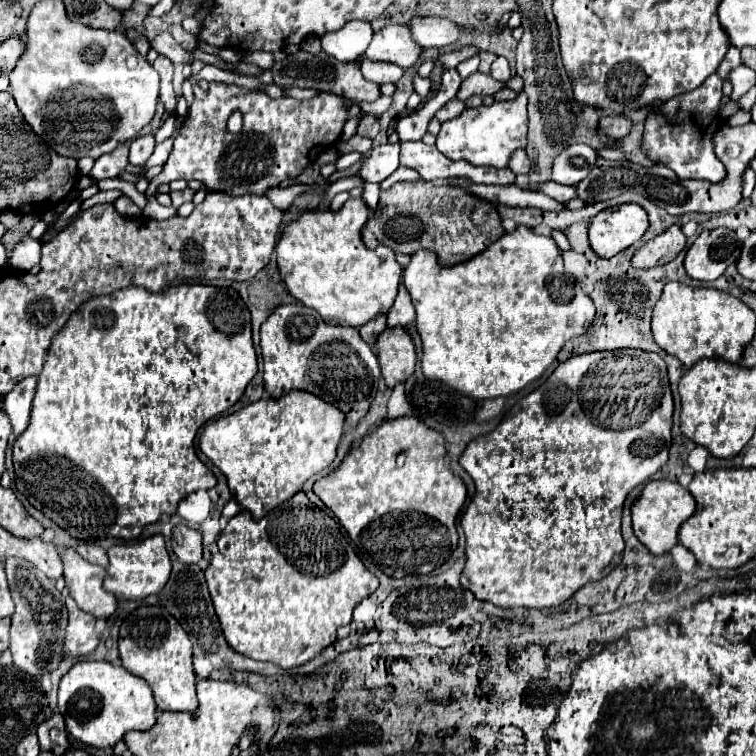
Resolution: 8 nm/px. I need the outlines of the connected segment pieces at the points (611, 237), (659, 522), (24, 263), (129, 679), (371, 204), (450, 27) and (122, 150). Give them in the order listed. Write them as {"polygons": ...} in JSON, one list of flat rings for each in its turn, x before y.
{"polygons":[[[622,204,602,210,592,218,588,236,592,250,610,258,638,242,648,230,648,214,638,204]],[[654,480,644,488,642,496,632,506,634,534,654,556,664,556,678,544,678,530,688,518,694,516,694,512,696,500,686,488,682,488,678,482]],[[24,238,16,250,12,252,10,256,10,264,16,268,16,270,30,270,32,266,40,264,40,242,38,240,32,240,32,238]],[[76,662,68,674,62,676,58,688,58,712,66,720,66,730,82,744,94,748,114,748,122,736,130,730,150,730,156,722,156,702,154,694,146,680,136,678,134,674,126,672,122,666,112,666,110,662]],[[366,184,364,186,364,192,362,192,362,200,366,202,366,206,370,210,376,208,376,200,378,200,378,194,380,194,380,186,378,184]],[[412,18,408,26,412,28,414,40,418,40,418,44,422,44,424,48,444,48,458,42,464,36,464,28,446,18]],[[120,144,114,152,102,154,102,156,96,160,96,164,94,164,90,176,98,178,98,180,114,178,114,176,122,174,126,166,128,166,128,144]]]}

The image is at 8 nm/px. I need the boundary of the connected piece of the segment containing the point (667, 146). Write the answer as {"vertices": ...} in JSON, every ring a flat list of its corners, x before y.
{"vertices":[[712,74,704,80,700,88,694,92,686,92,686,96,678,96,660,106,662,114,650,114,644,128,644,150,646,154,658,162,668,166,678,174,678,178,694,178,708,180,712,184,720,184,726,180,726,168,716,158,712,150,712,134,724,124,718,120,716,110,722,104,722,84,724,80,718,74]]}

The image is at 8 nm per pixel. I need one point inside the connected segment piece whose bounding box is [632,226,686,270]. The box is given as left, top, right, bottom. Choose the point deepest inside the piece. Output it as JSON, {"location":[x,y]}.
{"location":[662,249]}

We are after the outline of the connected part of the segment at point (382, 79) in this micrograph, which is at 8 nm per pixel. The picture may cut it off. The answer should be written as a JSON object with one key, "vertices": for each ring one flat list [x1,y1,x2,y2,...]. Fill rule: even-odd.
{"vertices":[[362,60,362,74,366,80,376,82,376,84,386,84,386,82,398,82,404,74,404,68,398,68,396,64,390,62,376,62,376,60]]}

